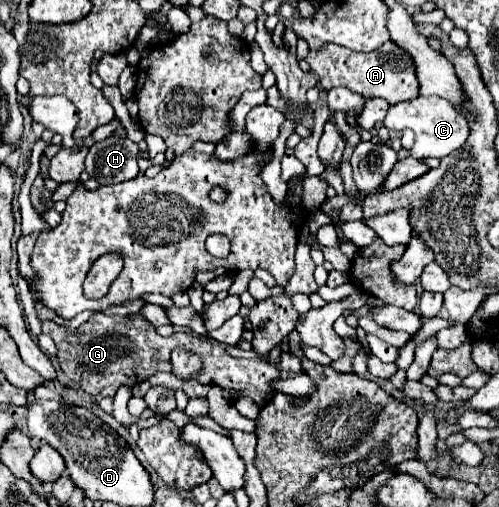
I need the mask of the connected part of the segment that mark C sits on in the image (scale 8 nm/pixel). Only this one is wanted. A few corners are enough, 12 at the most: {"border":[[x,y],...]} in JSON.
{"border":[[440,97],[388,109],[384,125],[416,133],[412,157],[446,157],[468,135]]}

